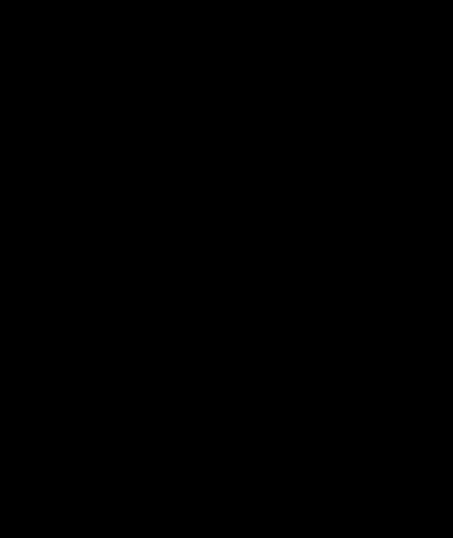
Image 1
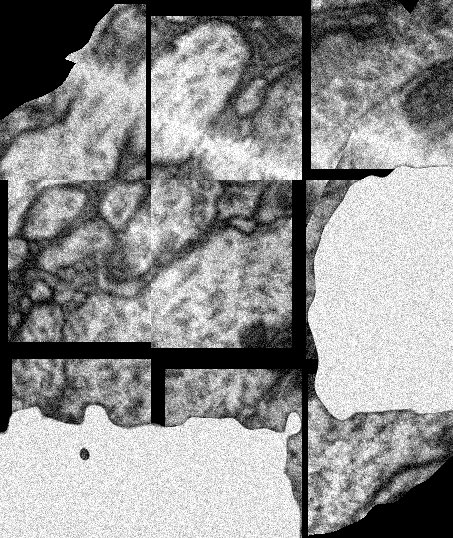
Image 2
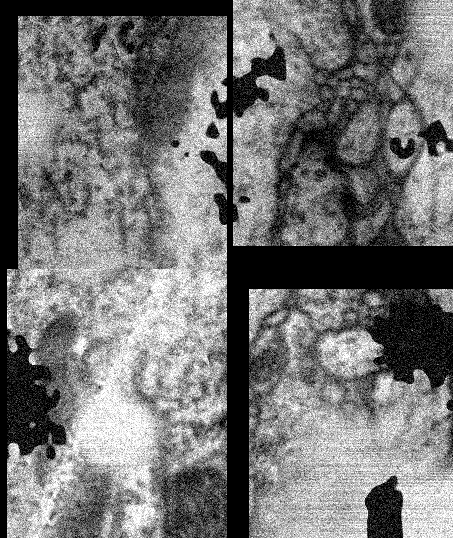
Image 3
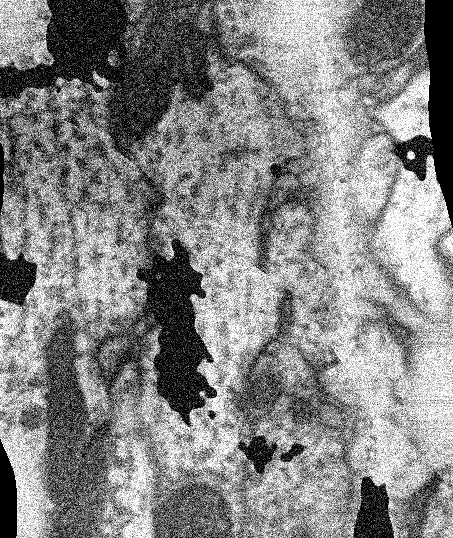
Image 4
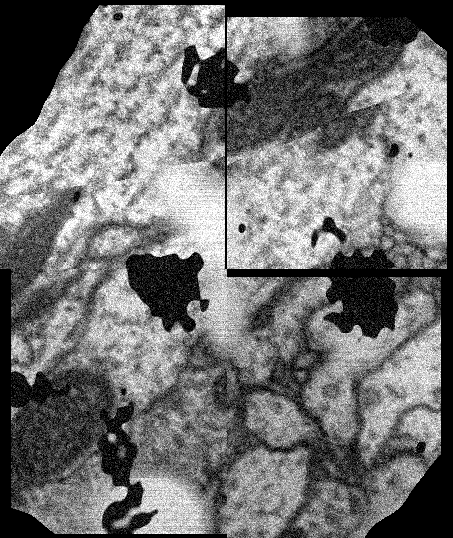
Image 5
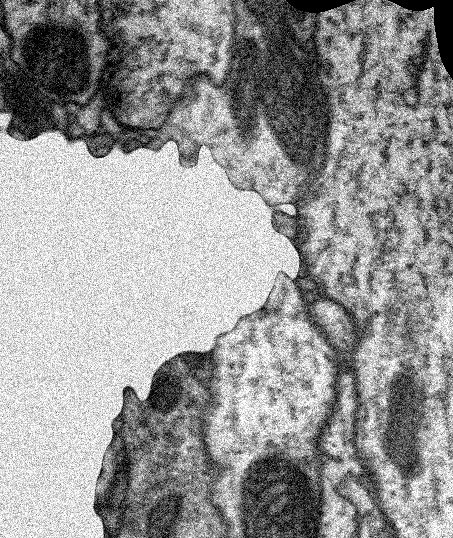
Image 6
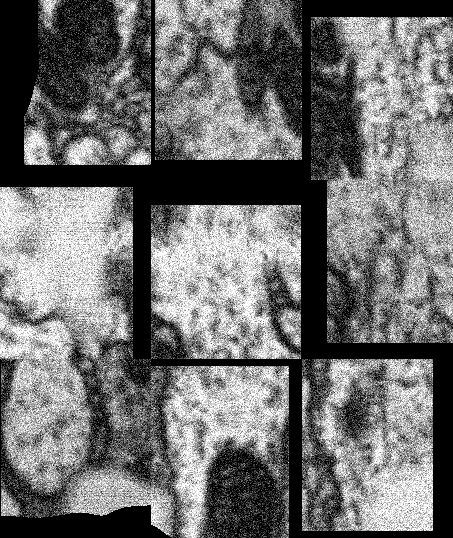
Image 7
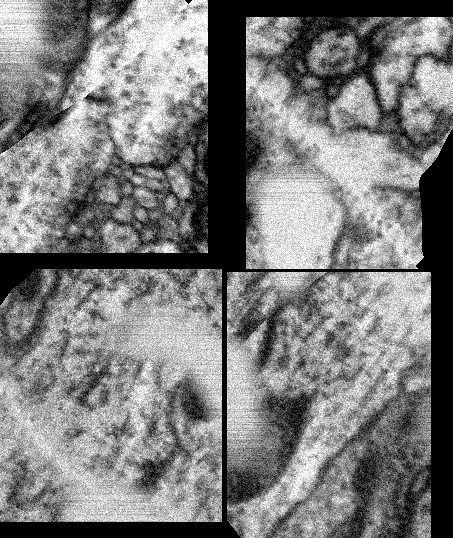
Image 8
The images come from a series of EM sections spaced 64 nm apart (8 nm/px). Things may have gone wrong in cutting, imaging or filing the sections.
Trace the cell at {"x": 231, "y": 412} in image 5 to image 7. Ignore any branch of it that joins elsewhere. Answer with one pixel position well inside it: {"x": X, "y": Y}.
{"x": 90, "y": 349}

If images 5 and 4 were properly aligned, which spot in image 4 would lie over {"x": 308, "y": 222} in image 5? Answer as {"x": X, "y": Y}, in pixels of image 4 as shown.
{"x": 231, "y": 176}

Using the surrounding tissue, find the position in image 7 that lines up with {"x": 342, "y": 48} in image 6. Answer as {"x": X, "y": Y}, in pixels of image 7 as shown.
{"x": 376, "y": 83}

